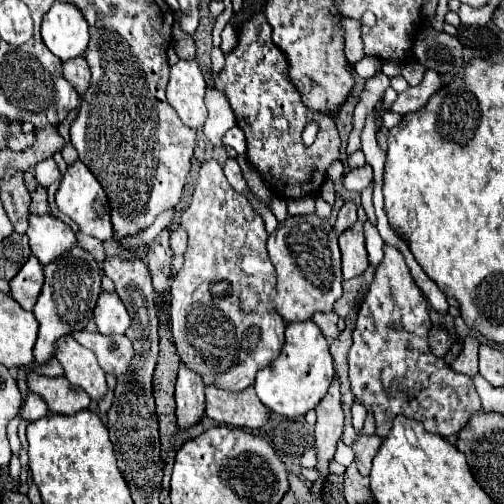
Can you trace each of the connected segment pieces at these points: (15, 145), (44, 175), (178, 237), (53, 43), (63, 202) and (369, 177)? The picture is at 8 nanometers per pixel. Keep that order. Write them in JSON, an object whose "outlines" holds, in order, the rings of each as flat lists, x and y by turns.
{"outlines":[[[33,132,31,134,17,134,17,136,11,136,9,140,7,140,7,144,9,144,9,148,11,150,27,150,29,146,33,146]],[[47,158,47,160,43,160,43,162,39,162,35,166,35,176,37,176,41,186,51,186,51,184,55,184,59,180,61,172,59,172,59,166,55,164,55,160]],[[181,228,171,232,171,250,175,256,183,256,187,250,187,234]],[[55,2,43,16,41,36,45,46,63,62,83,56,89,44,87,20,73,4]],[[81,160,67,166,67,172,65,172,65,176,63,176,63,180,55,192,55,204,57,204,61,214,71,218,79,226,79,230,83,234,93,236,93,238,103,240,103,242,113,236,113,222,111,222,111,210,109,210,107,194,103,192,97,178,91,174,91,170]],[[369,164,361,166,361,168,353,168,343,176,343,186,345,188,357,188,359,192,363,188,367,188,373,182,373,168]]]}

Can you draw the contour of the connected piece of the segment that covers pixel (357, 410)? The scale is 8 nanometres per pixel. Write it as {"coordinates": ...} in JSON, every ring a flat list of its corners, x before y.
{"coordinates":[[355,398,355,400,353,400,353,406,351,406,353,428,363,428,365,416,367,416,367,410,365,410,365,406,361,406,361,402,357,402,357,398]]}

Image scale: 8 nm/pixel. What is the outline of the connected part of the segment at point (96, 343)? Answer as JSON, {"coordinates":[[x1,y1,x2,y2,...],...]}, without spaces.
{"coordinates":[[73,332,73,338,77,338,79,344,93,350,101,368,105,374,113,374,115,378,127,376,131,372,131,364,135,362,137,354,129,342,127,336,103,336,99,332]]}

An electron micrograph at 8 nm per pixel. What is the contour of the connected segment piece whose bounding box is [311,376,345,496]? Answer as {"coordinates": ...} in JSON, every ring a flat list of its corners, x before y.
{"coordinates":[[335,376,327,396,319,402,317,410,317,424,315,424,315,446,317,446,317,468,321,472,321,476,313,482,311,492,315,496,321,494,325,476,327,472,327,464,335,454,335,444,343,434,343,420,345,420,345,410,343,410,343,402,341,402,341,380,339,376]]}

